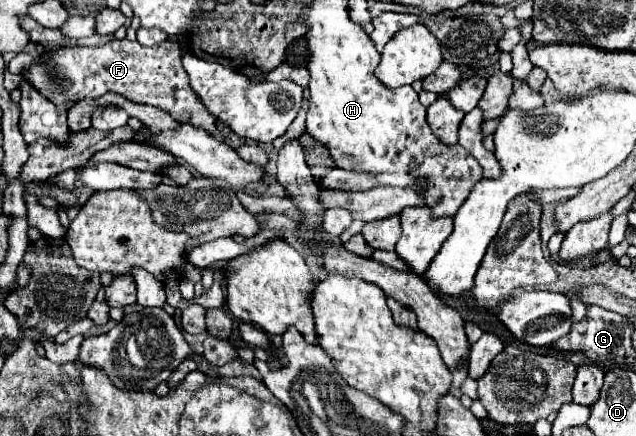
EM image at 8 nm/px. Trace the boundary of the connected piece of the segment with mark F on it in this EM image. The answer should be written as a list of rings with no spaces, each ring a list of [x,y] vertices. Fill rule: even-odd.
[[[114,39],[104,47],[60,47],[52,51],[48,61],[40,61],[24,71],[24,77],[40,89],[50,101],[56,105],[68,107],[72,101],[80,99],[96,99],[108,91],[120,93],[134,103],[146,103],[154,107],[162,107],[174,119],[190,119],[190,123],[198,123],[206,127],[214,137],[222,139],[216,129],[216,119],[202,107],[198,97],[190,87],[190,77],[182,67],[182,47],[178,41],[164,41],[154,47],[144,47],[138,41]]]

